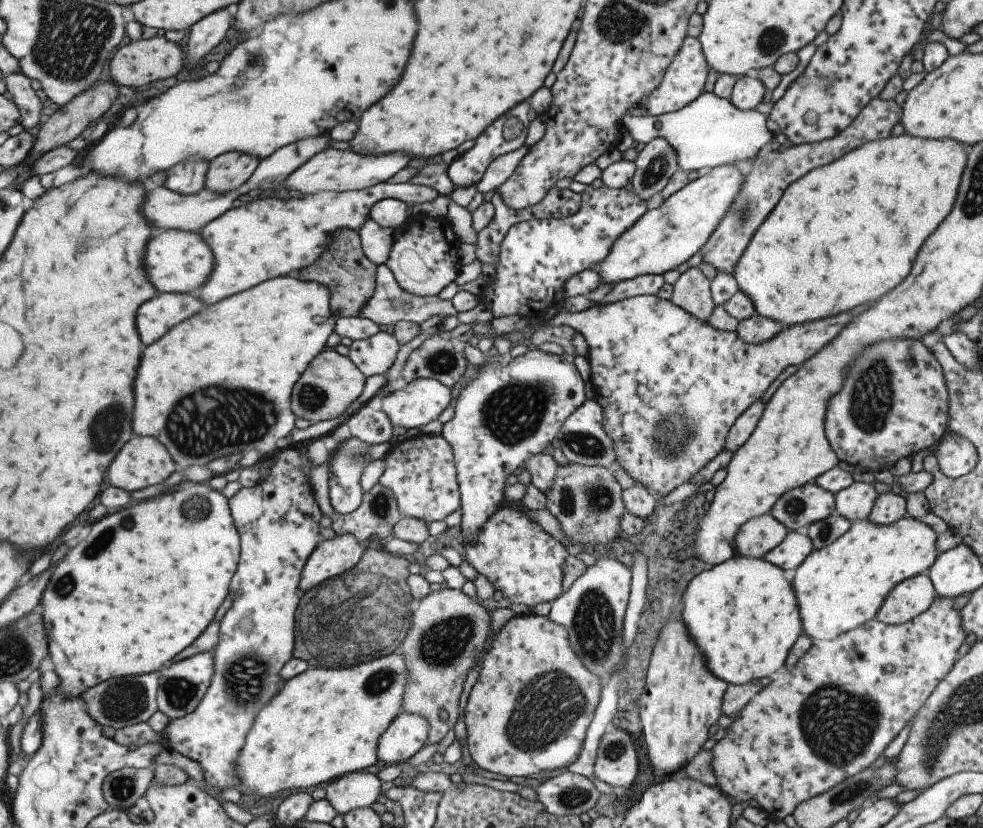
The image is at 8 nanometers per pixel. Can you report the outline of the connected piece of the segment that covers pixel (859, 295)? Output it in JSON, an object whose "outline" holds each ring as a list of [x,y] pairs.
{"outline":[[[906,133],[901,136],[889,135],[885,139],[863,144],[859,149],[850,151],[834,162],[807,172],[802,178],[787,186],[781,194],[781,199],[755,230],[751,241],[735,264],[732,276],[738,290],[749,298],[756,315],[775,320],[783,328],[836,316],[839,312],[845,313],[845,310],[851,310],[869,300],[877,300],[879,296],[892,290],[907,277],[910,272],[909,268],[912,268],[912,263],[925,242],[925,238],[937,229],[943,218],[951,211],[961,184],[961,172],[966,165],[965,150],[967,150],[966,146],[952,139],[923,139],[911,137]]]}

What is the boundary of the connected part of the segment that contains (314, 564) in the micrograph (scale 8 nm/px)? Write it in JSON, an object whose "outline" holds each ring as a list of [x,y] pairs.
{"outline":[[[351,534],[324,540],[308,557],[301,570],[298,581],[299,591],[313,589],[315,586],[354,568],[364,552],[364,546],[357,543]]]}

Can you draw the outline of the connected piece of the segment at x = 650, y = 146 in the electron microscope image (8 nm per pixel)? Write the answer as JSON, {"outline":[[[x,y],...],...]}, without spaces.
{"outline":[[[656,137],[647,142],[634,161],[631,188],[634,194],[647,201],[660,192],[678,170],[675,152],[665,139]]]}

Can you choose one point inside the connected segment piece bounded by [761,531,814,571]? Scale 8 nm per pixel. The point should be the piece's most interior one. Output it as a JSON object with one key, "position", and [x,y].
{"position":[796,546]}

